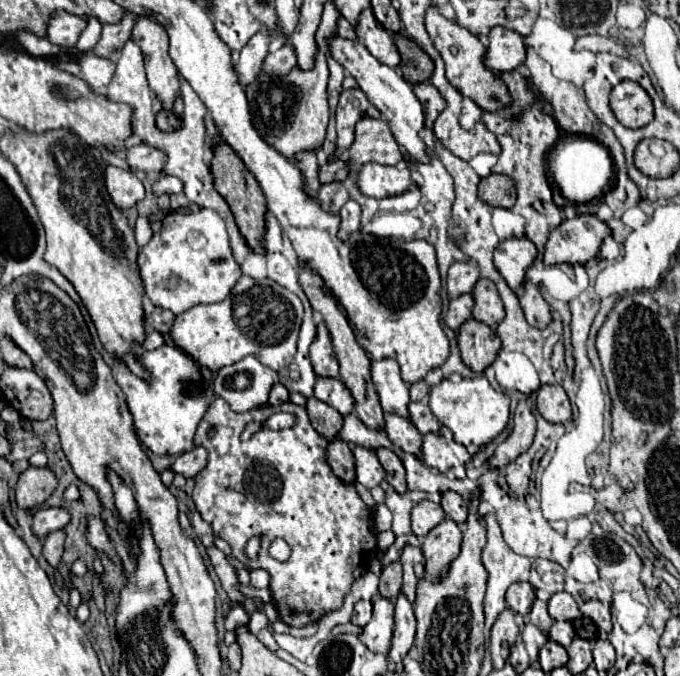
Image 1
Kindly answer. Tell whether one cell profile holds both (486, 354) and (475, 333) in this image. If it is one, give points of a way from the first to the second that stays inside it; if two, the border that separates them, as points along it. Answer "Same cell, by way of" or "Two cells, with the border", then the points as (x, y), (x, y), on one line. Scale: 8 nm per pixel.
Same cell, by way of (477, 345)

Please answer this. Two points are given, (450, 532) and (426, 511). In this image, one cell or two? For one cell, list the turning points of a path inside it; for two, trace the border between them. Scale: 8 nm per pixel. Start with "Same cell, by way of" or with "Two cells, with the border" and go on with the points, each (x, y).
Two cells, with the border (422, 540), (436, 525), (439, 525), (447, 518)

